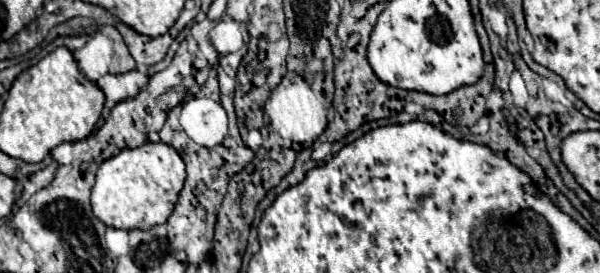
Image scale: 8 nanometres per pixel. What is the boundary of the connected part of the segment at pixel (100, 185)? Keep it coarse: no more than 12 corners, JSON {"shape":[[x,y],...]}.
{"shape":[[172,145],[122,149],[96,171],[108,227],[170,217],[186,165]]}

